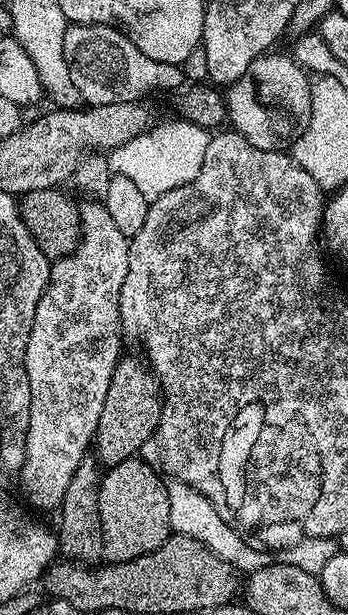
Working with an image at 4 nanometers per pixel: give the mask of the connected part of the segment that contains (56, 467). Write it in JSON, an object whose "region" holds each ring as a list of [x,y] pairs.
{"region":[[[84,203],[79,210],[83,223],[79,245],[65,258],[54,261],[51,265],[51,277],[37,306],[37,314],[33,316],[29,346],[25,350],[25,370],[29,374],[31,405],[27,457],[18,470],[17,479],[23,483],[23,492],[28,500],[26,503],[32,509],[55,510],[63,503],[65,490],[69,487],[77,466],[81,466],[92,447],[97,422],[101,418],[101,406],[105,406],[105,393],[109,391],[109,378],[113,378],[115,364],[121,355],[119,299],[121,286],[125,286],[125,273],[129,270],[129,238],[124,232],[117,230],[117,222],[109,218],[106,203],[91,203],[95,204]]]}

